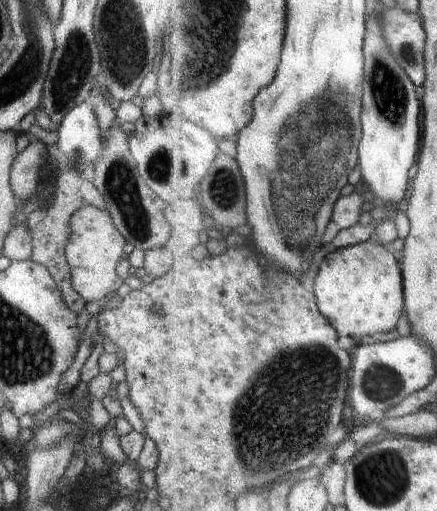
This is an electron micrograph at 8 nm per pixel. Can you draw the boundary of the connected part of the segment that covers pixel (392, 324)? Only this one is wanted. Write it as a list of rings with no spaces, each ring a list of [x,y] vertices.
[[[363,242],[343,249],[332,248],[310,281],[320,310],[340,335],[360,340],[367,335],[387,333],[399,327],[406,311],[404,270],[389,245]]]

